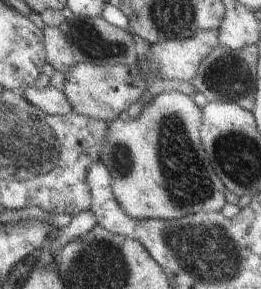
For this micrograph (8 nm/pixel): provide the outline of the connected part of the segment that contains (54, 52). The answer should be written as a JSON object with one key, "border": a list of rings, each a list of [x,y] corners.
{"border":[[[44,26],[43,30],[44,40],[44,59],[53,70],[65,75],[69,71],[71,65],[75,63],[71,49],[65,42],[63,33],[59,31],[58,27]]]}

